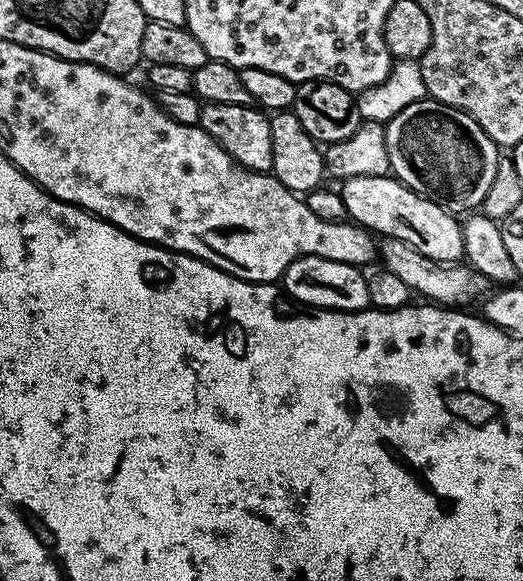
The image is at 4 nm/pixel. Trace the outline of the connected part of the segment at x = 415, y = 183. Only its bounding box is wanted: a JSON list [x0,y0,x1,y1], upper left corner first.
[385,96,500,216]

